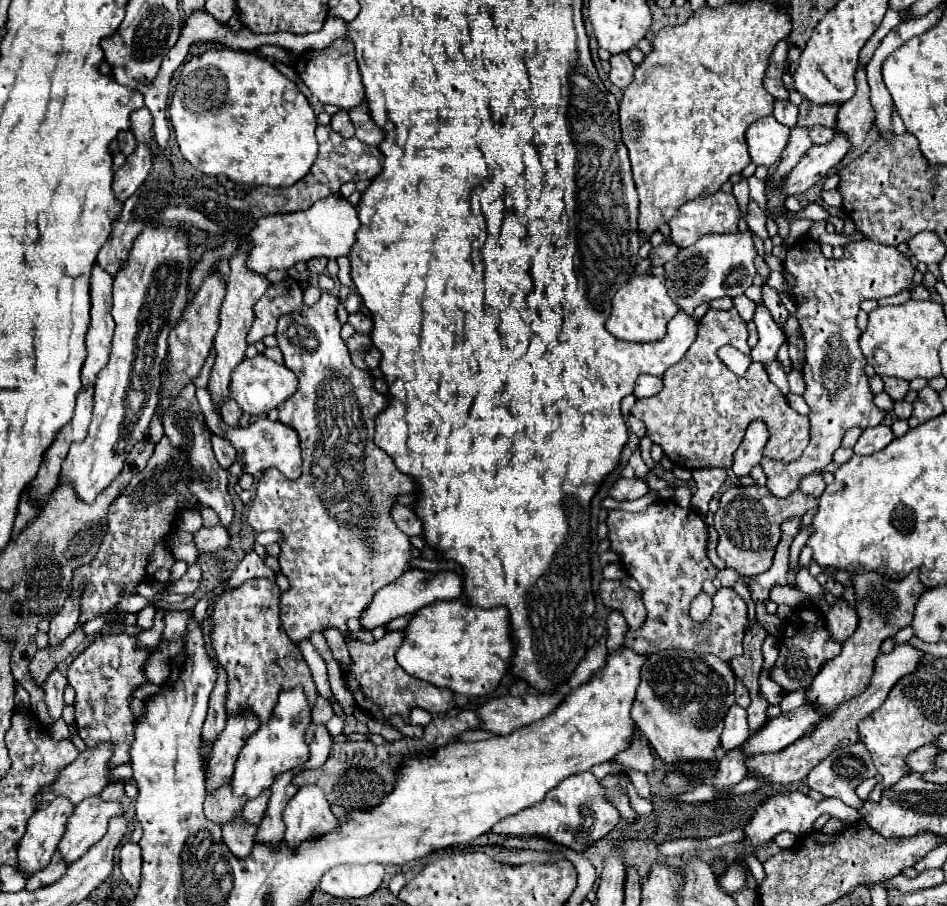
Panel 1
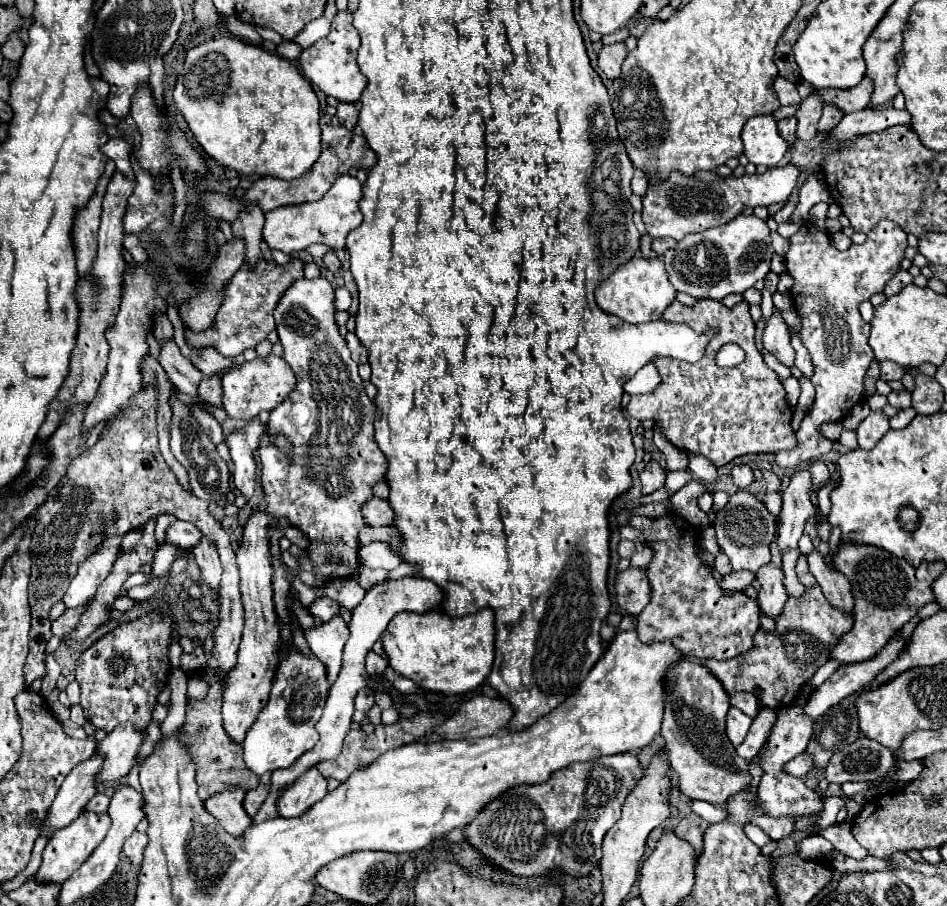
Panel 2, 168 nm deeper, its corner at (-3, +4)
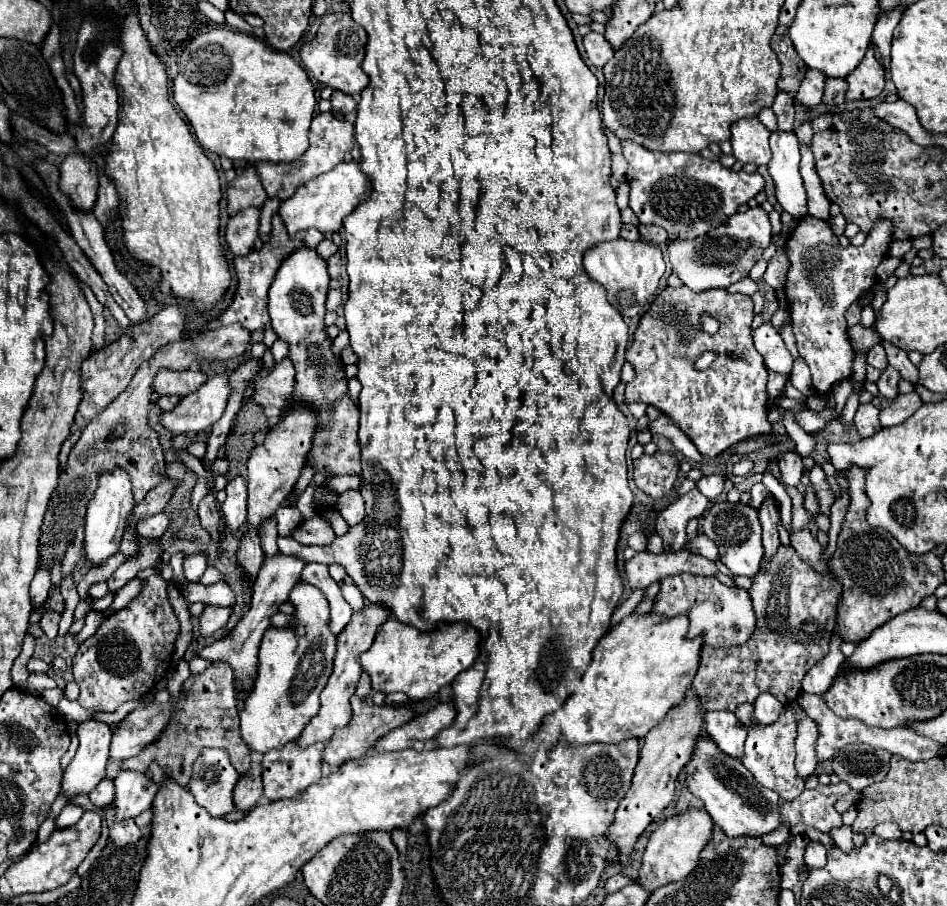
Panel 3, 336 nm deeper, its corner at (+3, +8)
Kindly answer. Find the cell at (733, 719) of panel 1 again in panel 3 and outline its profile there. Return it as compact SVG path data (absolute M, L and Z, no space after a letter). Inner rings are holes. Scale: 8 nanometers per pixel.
M728 711L706 713L706 731L726 755L742 757L746 727L738 723L738 717L734 713L728 713Z

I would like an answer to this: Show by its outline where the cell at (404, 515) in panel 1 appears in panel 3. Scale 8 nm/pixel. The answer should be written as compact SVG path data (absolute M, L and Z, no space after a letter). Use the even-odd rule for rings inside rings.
M360 491L342 493L338 499L338 511L350 525L358 525L366 517L366 513L364 513L366 505L364 505Z

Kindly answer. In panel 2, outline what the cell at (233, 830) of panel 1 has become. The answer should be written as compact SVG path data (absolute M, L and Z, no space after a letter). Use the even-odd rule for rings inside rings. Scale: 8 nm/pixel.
M232 787L204 801L206 811L214 815L220 821L220 825L234 837L240 837L252 825L252 817L242 807L244 795L246 791L242 787Z

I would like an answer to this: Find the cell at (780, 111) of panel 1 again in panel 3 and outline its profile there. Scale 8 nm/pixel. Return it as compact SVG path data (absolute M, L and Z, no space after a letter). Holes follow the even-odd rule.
M774 129L770 135L772 161L768 171L776 183L776 199L786 213L794 219L806 217L806 189L802 187L800 165L800 143L794 131Z

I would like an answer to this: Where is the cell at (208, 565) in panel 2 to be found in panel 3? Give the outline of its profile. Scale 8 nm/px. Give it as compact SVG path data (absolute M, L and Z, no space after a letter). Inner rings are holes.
M208 493L200 505L198 505L198 517L200 517L200 523L202 527L212 535L216 537L218 535L218 523L220 523L220 511L216 507L216 499L212 493Z

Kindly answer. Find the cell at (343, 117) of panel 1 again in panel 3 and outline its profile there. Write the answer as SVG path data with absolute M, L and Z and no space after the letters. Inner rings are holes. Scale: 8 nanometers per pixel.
M334 91L330 101L332 101L332 109L336 113L340 113L342 117L354 117L354 111L356 111L356 99L354 97L344 95L340 91Z

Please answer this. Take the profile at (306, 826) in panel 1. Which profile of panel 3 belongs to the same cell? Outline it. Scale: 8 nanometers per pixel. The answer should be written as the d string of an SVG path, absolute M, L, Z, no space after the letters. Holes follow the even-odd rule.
M288 743L282 749L274 749L268 751L262 759L262 781L264 781L264 795L270 801L278 801L278 799L290 799L292 795L300 795L302 791L306 791L306 787L310 787L312 783L318 783L320 779L320 765L322 765L322 749L324 743L314 743L306 749L300 749L296 743Z

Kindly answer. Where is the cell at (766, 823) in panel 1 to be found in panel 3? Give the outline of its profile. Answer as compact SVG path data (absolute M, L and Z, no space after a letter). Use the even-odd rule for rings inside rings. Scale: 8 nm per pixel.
M742 703L734 711L736 717L748 727L748 739L746 739L742 763L750 769L750 773L754 775L754 779L760 785L776 791L782 801L790 801L804 791L804 779L800 779L794 769L794 755L796 755L794 753L794 739L798 735L798 715L795 715L793 707L789 704L785 706L785 711L776 723L752 727L752 723L750 723L752 711L754 711L754 707L750 703Z

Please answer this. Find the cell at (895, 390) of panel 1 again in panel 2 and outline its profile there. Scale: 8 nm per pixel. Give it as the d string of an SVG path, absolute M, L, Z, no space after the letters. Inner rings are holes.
M880 361L880 379L884 381L900 381L904 377L904 369L898 365L898 363L892 363L892 361Z

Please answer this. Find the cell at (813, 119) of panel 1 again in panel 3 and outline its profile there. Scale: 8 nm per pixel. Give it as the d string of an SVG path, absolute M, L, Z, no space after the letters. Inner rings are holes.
M868 47L862 63L848 75L848 91L846 101L874 99L884 89L884 71L874 57L874 49Z

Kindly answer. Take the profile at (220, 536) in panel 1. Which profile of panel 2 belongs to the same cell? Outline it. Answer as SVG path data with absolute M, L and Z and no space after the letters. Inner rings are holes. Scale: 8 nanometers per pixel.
M174 521L168 529L166 529L166 543L172 543L176 547L182 549L192 549L196 545L196 541L202 537L200 529L194 523L188 521Z

